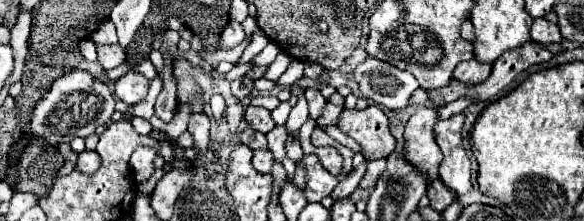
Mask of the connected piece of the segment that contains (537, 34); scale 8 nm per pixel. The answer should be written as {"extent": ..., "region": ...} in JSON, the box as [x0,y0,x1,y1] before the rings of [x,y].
{"extent":[530,17,562,45],"region":[[[544,17],[534,19],[532,29],[530,29],[530,37],[532,37],[532,41],[538,41],[538,43],[542,43],[542,45],[562,41],[562,35],[560,35],[560,31],[558,31],[558,25],[546,21]]]}

